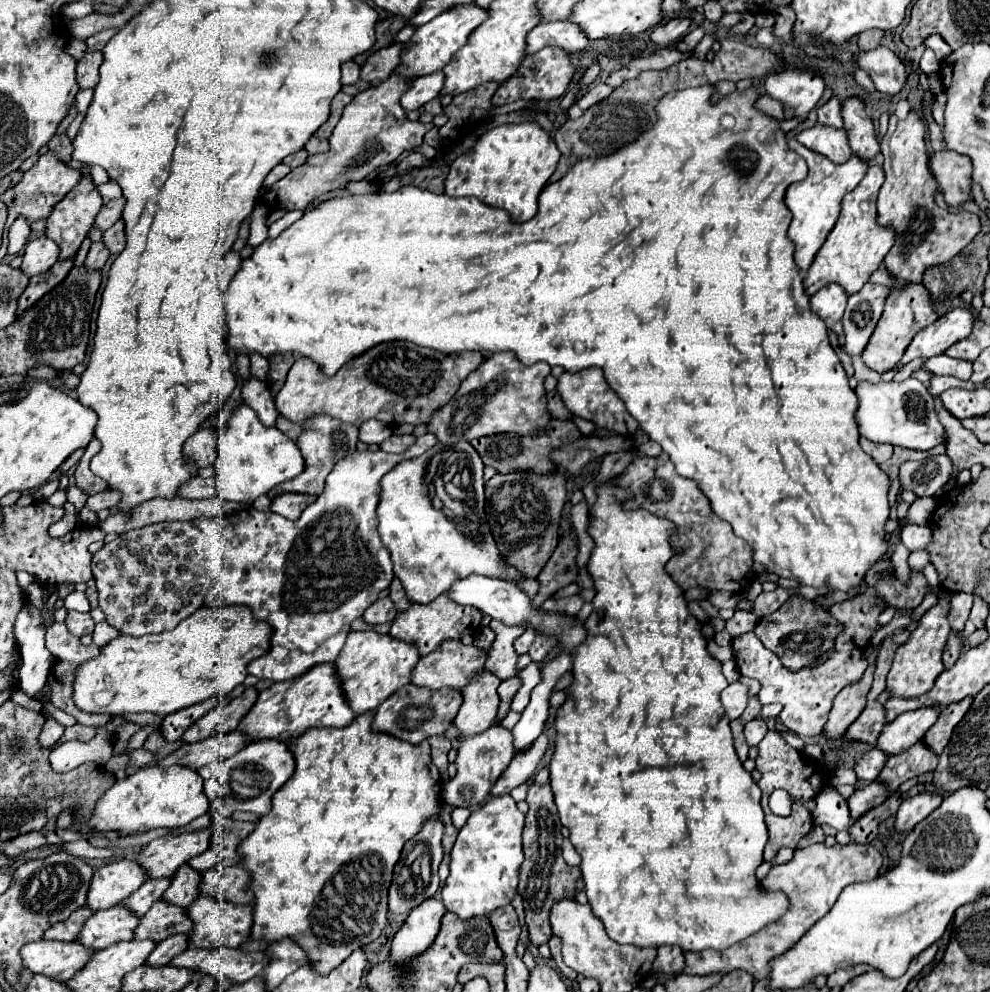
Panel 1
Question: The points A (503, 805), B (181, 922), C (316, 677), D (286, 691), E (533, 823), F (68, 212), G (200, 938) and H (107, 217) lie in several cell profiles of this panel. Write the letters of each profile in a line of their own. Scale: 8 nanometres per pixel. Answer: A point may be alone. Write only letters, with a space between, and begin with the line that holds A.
A
B
C D
E
F
G
H

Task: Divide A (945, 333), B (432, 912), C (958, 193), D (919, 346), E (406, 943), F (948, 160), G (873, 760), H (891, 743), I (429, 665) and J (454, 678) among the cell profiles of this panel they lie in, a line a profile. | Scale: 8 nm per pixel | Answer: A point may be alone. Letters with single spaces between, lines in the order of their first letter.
A D
B E
C F
G
H
I J

